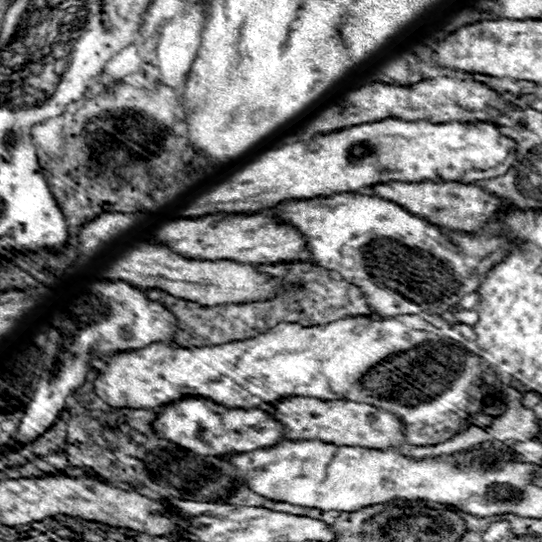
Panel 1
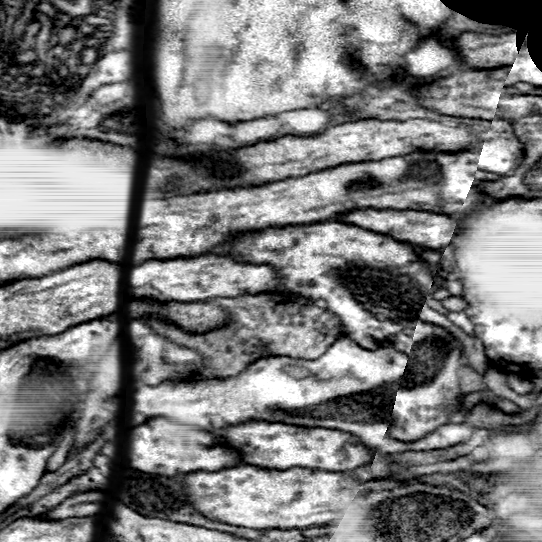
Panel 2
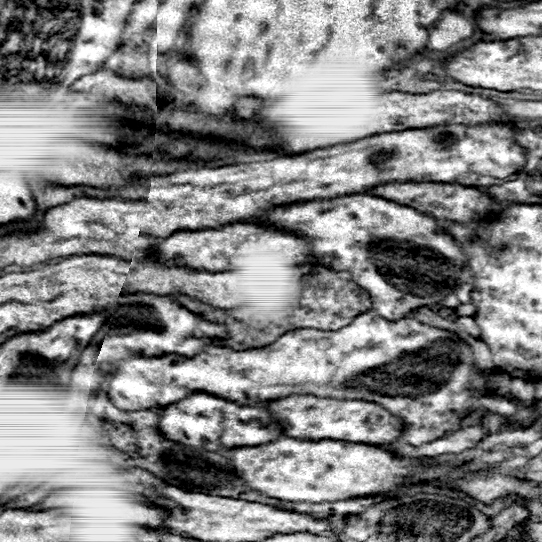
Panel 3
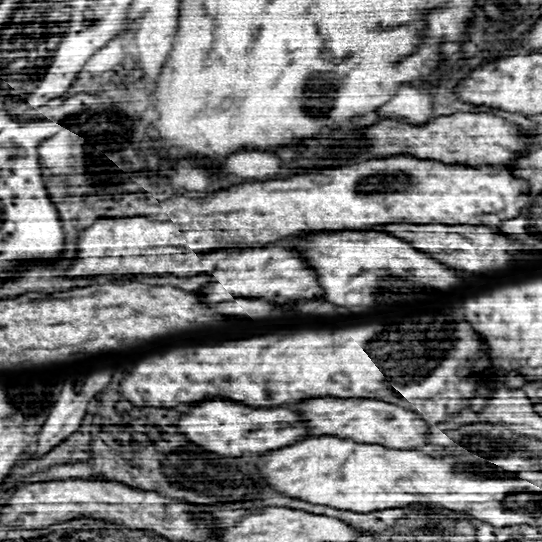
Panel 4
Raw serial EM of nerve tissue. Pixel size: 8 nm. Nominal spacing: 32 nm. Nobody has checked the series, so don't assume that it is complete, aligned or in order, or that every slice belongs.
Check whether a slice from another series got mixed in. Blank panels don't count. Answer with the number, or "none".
none

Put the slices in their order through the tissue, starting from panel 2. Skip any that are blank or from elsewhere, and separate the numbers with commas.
2, 3, 1, 4

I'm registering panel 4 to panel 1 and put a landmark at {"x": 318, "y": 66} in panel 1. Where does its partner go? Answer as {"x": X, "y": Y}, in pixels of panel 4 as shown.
{"x": 290, "y": 49}

